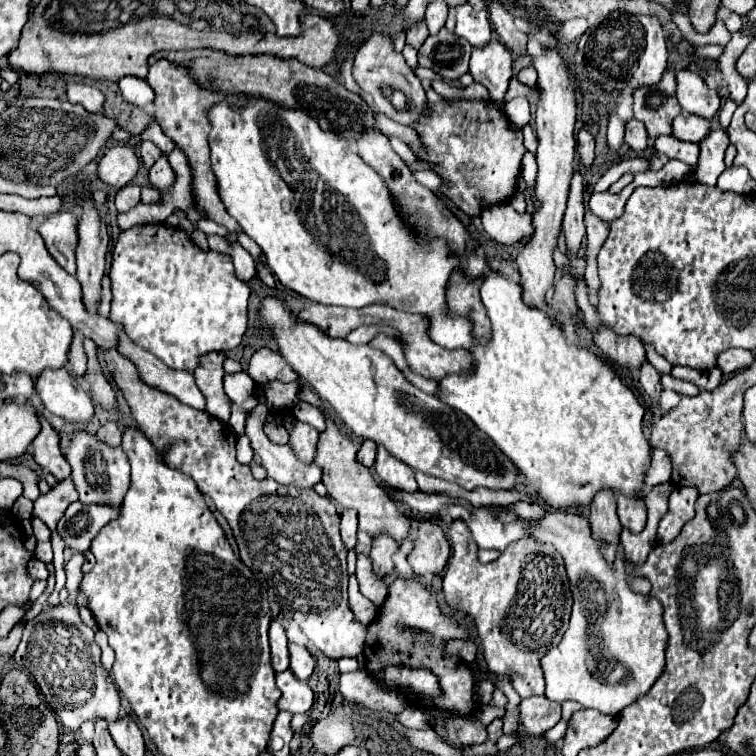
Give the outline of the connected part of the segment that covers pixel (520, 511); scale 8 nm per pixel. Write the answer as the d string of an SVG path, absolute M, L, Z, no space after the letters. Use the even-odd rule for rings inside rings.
M517 502L517 504L511 504L509 510L513 510L519 518L541 518L545 514L545 508L539 506L539 504L527 504L527 502Z

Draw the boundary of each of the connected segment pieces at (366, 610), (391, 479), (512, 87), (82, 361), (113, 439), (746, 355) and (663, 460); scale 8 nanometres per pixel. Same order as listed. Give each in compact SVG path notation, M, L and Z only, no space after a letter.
M355 576L349 578L349 604L351 604L357 620L363 622L365 626L369 626L369 622L375 618L375 604L361 594L359 582Z
M383 446L377 448L375 466L377 466L377 474L379 474L381 482L385 482L387 486L393 486L403 492L417 492L419 490L417 482L413 478L413 468L409 468L401 460L395 460Z
M513 77L511 78L508 91L506 92L505 101L509 102L518 96L526 96L527 94L538 95L538 89L530 88Z
M77 332L73 336L73 346L71 346L71 352L69 352L69 368L75 374L85 374L85 368L87 368L87 356L85 356L85 350L83 350L83 340Z
M107 422L105 426L101 426L97 430L97 438L105 444L109 444L111 448L117 448L121 444L121 430L117 426L117 422Z
M731 348L731 350L721 352L721 356L717 356L717 366L725 374L739 372L739 370L749 368L749 364L753 364L753 356L755 356L753 352L745 352L741 348Z
M655 448L653 450L653 460L651 460L651 468L645 476L645 484L647 486L655 486L665 482L665 478L671 478L673 472L673 464L671 464L671 456L665 450Z

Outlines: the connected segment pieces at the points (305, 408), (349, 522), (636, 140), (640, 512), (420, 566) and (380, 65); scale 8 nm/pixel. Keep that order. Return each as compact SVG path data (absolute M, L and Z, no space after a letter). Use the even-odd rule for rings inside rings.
M299 402L295 408L293 408L295 416L301 420L301 422L307 422L311 424L313 428L317 428L319 432L325 430L325 412L321 408L315 408L311 404L305 404L305 402Z
M343 510L341 512L341 538L347 548L355 548L355 532L357 532L357 512Z
M629 120L625 124L625 142L631 146L631 150L641 152L647 148L647 132L645 126L641 124L641 120Z
M619 492L615 494L615 500L617 500L617 514L619 514L623 528L627 528L631 532L641 532L645 528L645 522L647 522L645 504L641 500L627 498Z
M431 520L421 522L415 546L413 546L411 554L407 556L413 572L419 576L439 574L439 572L443 572L443 568L449 560L449 554L451 554L451 546L449 546L447 536L441 530L441 526L437 526Z
M377 34L373 36L369 42L365 42L357 54L355 54L355 62L353 62L353 78L355 82L361 86L363 92L371 94L373 96L373 102L377 106L377 110L385 116L389 116L391 120L399 122L399 124L407 124L407 126L413 126L413 120L417 120L417 116L421 116L421 112L425 112L425 104L427 102L427 96L425 96L425 90L421 86L421 80L415 76L413 68L407 66L405 58L401 54L397 54L393 50L393 44L383 36L383 34ZM395 90L401 90L405 96L407 96L407 102L409 106L405 110L397 110L393 108L391 100L389 100L389 94Z

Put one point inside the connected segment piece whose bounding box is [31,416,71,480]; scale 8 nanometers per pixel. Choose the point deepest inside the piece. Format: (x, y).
(46, 451)

